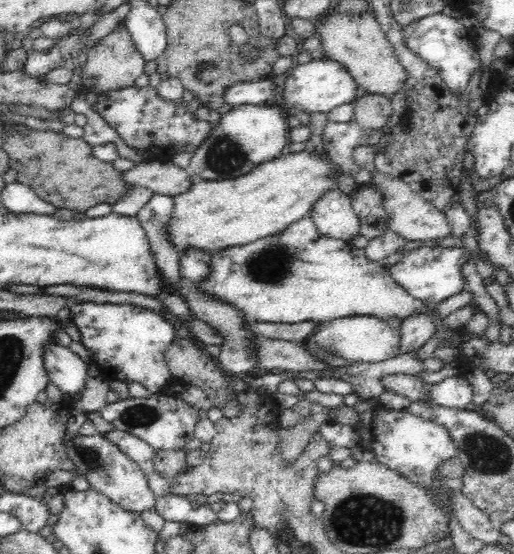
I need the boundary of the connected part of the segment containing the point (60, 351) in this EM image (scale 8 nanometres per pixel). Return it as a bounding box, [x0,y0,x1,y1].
[43,343,94,396]

